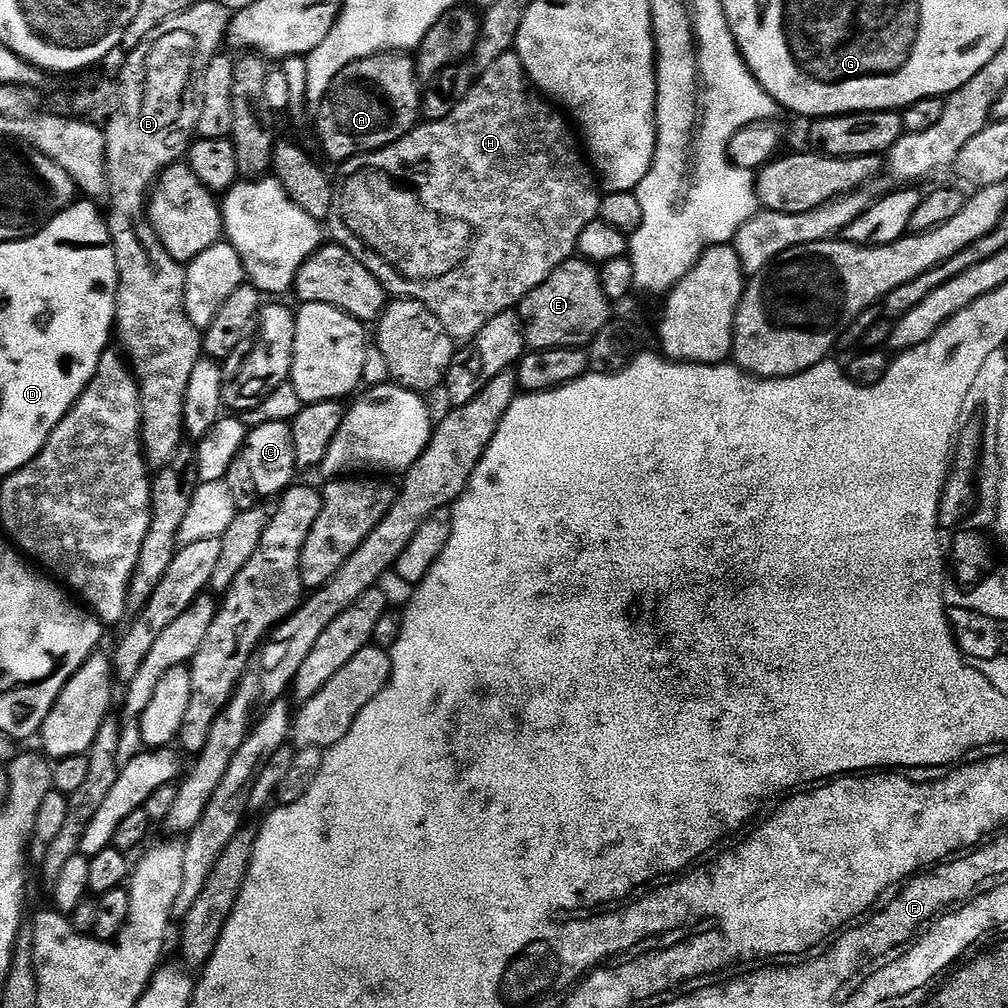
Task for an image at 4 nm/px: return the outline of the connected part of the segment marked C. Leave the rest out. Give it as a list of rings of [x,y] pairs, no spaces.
[[[266,422],[247,433],[240,452],[229,466],[226,479],[234,494],[237,509],[245,512],[256,504],[279,497],[280,493],[292,487],[297,479],[296,475],[298,475],[298,469],[294,458],[291,423]]]

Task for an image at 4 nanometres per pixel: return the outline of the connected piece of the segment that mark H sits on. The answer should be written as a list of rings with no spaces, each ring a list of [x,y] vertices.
[[[514,50],[504,52],[502,58],[494,62],[494,66],[483,69],[467,98],[446,118],[421,123],[398,142],[379,148],[376,152],[366,152],[352,160],[345,160],[339,168],[340,177],[337,175],[334,180],[334,202],[326,221],[327,231],[328,228],[332,231],[331,239],[350,250],[350,254],[354,254],[354,258],[358,258],[362,266],[366,266],[366,270],[380,277],[393,297],[417,300],[425,304],[456,342],[474,339],[482,326],[490,322],[490,318],[513,311],[523,302],[526,294],[530,294],[530,290],[542,286],[542,282],[550,278],[555,268],[573,259],[577,255],[578,234],[582,234],[582,230],[586,230],[586,226],[590,226],[590,222],[598,219],[600,214],[602,188],[598,183],[597,173],[590,167],[578,143],[573,125],[533,84]]]

